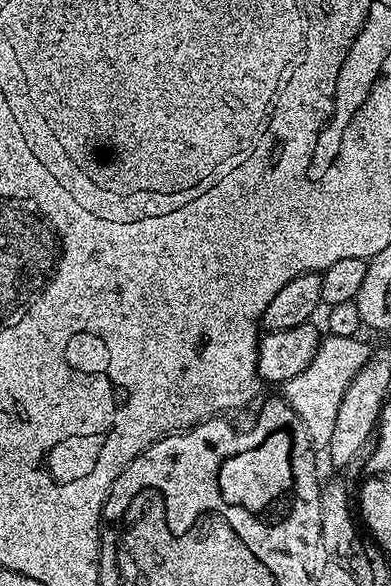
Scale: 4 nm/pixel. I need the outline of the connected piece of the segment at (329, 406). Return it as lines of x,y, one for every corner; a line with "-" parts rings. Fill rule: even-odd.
324,336
320,340
319,351
309,367
284,384
284,400
296,411
303,425
307,427
309,441
314,448
328,448
346,388
369,358
371,347
361,340
359,337
-
309,417
321,417
321,421
309,421
-
313,425
317,425
317,429
313,429

